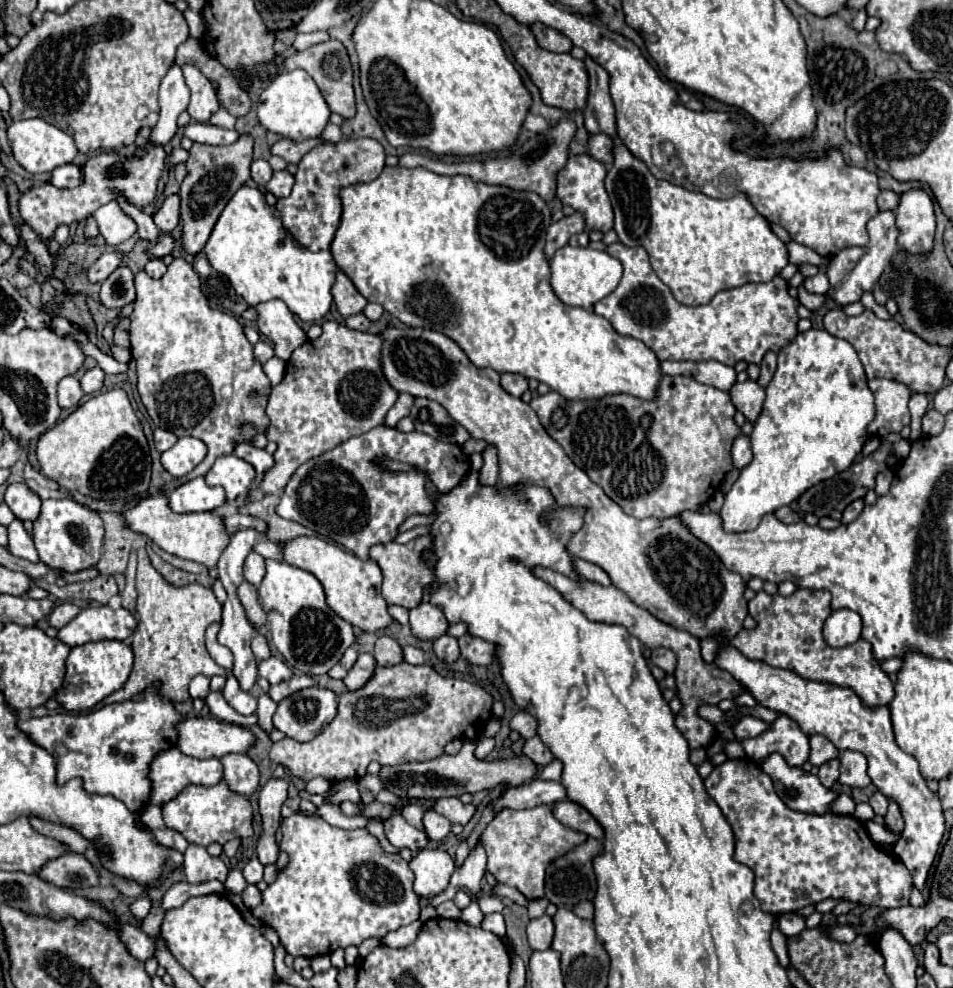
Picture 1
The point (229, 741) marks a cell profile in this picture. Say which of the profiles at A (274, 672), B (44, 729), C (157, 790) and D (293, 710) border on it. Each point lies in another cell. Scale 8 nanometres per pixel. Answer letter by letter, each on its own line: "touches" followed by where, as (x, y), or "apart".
A: apart
B: touches (176, 731)
C: touches (193, 756)
D: apart

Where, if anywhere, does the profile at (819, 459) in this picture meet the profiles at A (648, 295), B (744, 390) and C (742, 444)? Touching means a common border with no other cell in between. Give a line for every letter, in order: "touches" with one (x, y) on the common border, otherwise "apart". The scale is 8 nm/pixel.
A: touches (787, 343)
B: touches (761, 408)
C: touches (752, 454)

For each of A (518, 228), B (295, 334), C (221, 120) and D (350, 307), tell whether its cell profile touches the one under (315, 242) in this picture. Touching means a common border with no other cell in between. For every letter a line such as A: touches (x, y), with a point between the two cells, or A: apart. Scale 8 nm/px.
A: touches (341, 201)
B: apart
C: apart
D: apart

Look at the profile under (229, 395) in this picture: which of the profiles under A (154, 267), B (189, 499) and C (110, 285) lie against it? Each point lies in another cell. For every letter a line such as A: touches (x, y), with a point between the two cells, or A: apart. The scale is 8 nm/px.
A: touches (156, 277)
B: touches (185, 481)
C: touches (135, 288)

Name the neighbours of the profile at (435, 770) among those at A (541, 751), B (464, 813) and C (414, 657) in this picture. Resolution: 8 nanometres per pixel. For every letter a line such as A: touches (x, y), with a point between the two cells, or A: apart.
A: touches (530, 759)
B: touches (445, 797)
C: apart

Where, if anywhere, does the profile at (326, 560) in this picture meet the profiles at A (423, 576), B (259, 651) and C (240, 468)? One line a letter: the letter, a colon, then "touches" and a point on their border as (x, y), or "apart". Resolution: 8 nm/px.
A: touches (382, 581)
B: apart
C: apart

